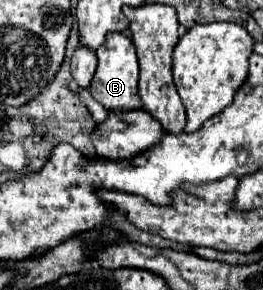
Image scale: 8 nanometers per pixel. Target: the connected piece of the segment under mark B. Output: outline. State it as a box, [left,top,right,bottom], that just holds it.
[91,33,141,111]

